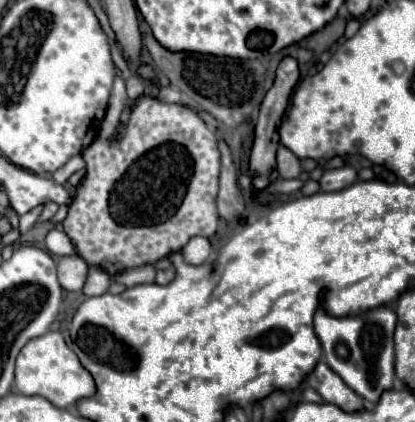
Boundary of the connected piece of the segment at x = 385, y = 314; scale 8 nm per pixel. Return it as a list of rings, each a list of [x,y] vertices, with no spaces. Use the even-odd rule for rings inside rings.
[[[324,291],[320,297],[320,307],[314,315],[314,329],[322,343],[326,363],[336,371],[344,383],[356,391],[360,397],[376,403],[380,393],[394,385],[394,329],[396,329],[396,313],[390,305],[380,305],[376,309],[362,311],[358,315],[348,317],[332,317],[324,309]],[[354,363],[366,363],[360,369]]]

